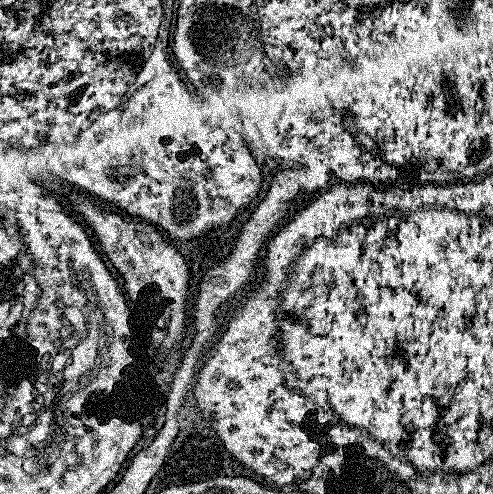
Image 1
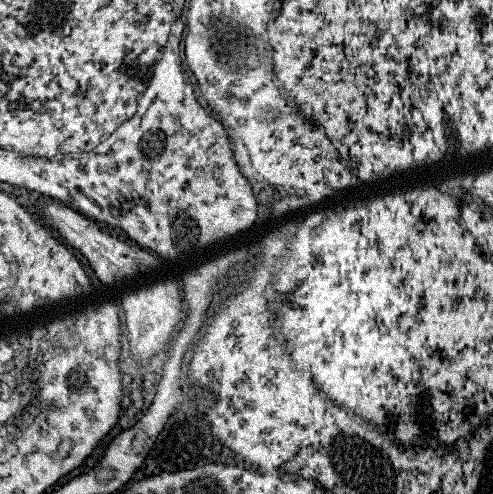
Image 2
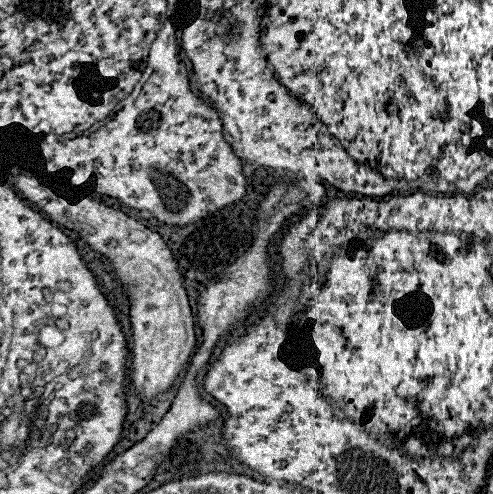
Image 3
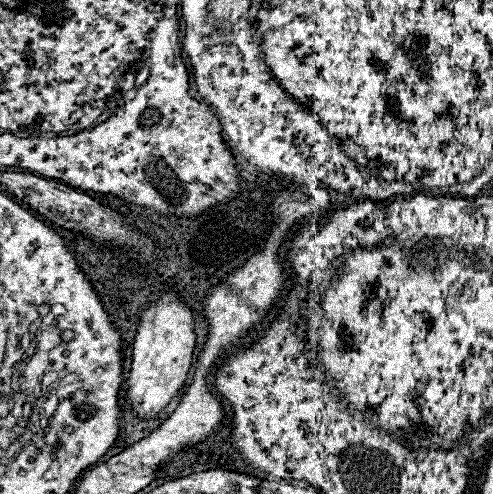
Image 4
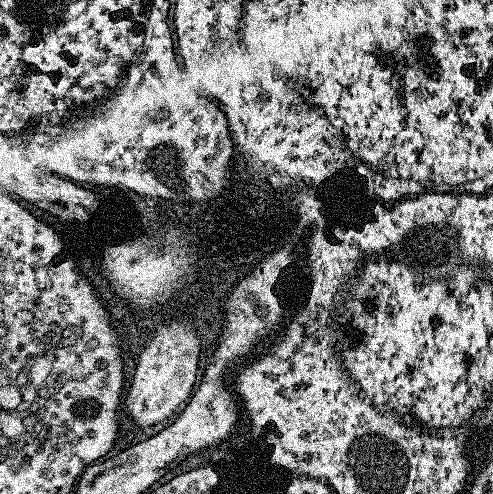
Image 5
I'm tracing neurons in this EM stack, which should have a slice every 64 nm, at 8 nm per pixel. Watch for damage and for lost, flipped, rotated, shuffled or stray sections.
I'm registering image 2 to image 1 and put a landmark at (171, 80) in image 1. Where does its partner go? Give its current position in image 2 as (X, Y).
(185, 91)

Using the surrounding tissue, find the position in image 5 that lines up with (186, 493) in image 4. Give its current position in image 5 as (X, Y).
(193, 490)

